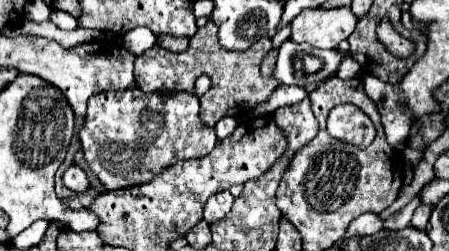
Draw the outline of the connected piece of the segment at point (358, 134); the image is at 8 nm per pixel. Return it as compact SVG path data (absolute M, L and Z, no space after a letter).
M337 105L327 119L327 131L339 141L347 141L359 149L365 149L373 141L371 119L365 117L355 105Z

